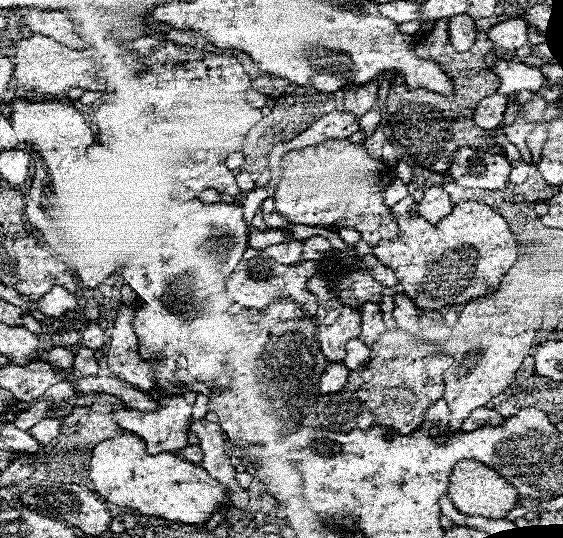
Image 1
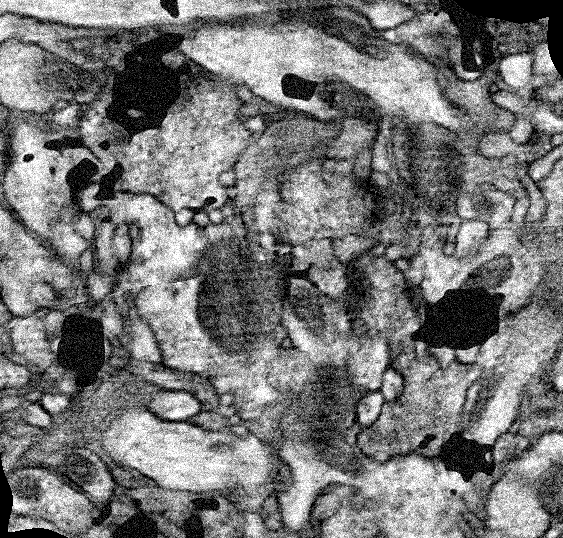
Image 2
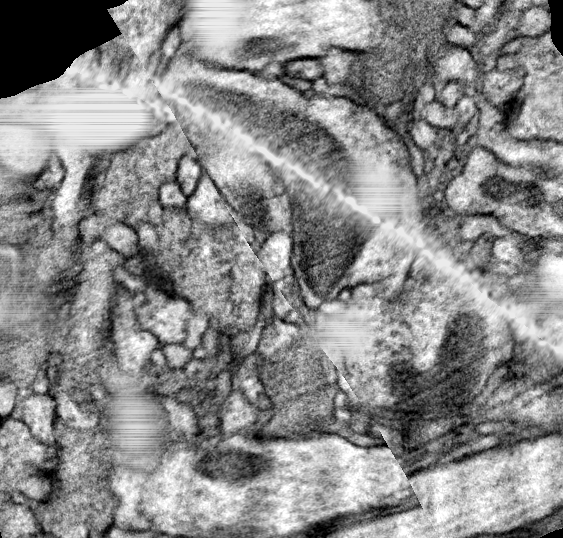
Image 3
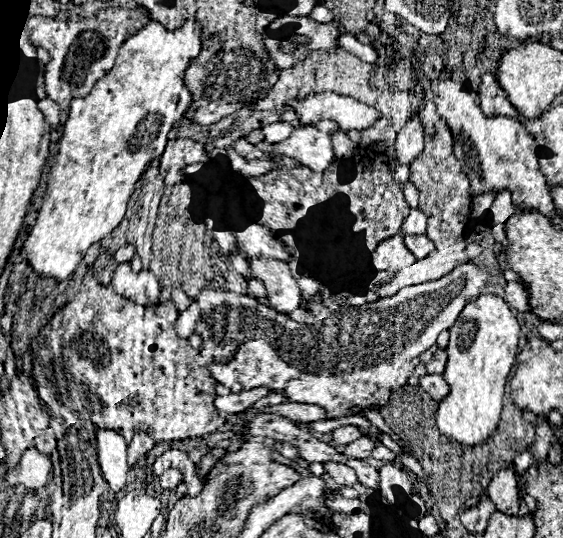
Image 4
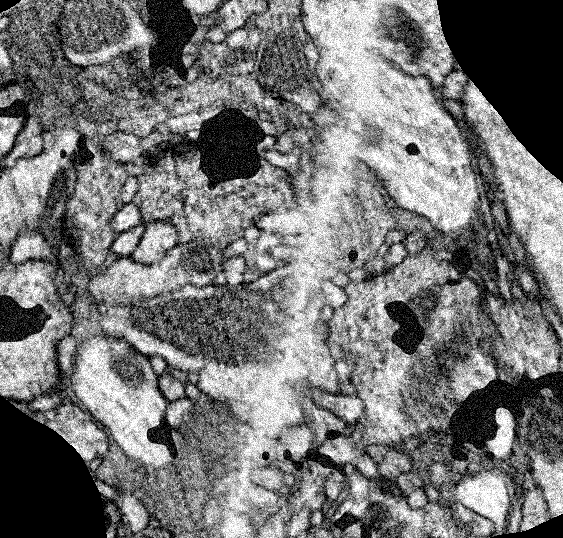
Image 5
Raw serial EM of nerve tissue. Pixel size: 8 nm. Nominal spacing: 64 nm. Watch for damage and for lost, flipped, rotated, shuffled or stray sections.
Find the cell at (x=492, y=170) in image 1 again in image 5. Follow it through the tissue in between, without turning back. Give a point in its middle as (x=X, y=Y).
(x=237, y=53)

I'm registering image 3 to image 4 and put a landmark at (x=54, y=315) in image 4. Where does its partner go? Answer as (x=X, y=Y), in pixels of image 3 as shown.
(x=399, y=409)

